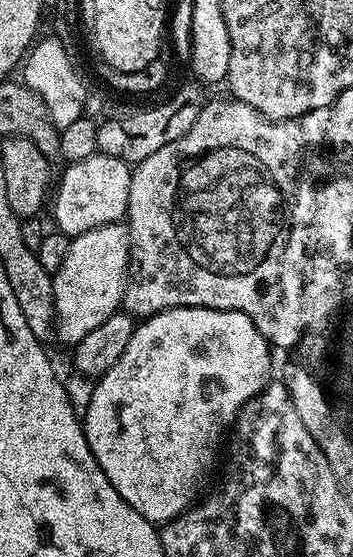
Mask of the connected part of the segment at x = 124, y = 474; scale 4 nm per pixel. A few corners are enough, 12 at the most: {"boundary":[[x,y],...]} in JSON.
{"boundary":[[246,313],[137,322],[84,436],[146,521],[201,498],[273,378]]}

